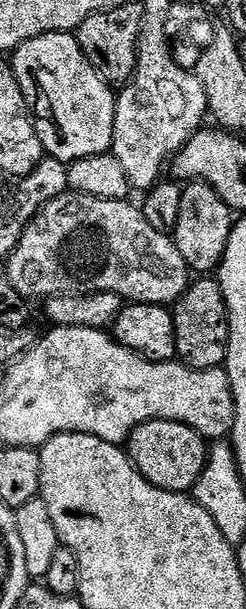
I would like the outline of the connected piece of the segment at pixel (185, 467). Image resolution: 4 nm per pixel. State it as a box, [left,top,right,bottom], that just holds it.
[128,420,208,493]

